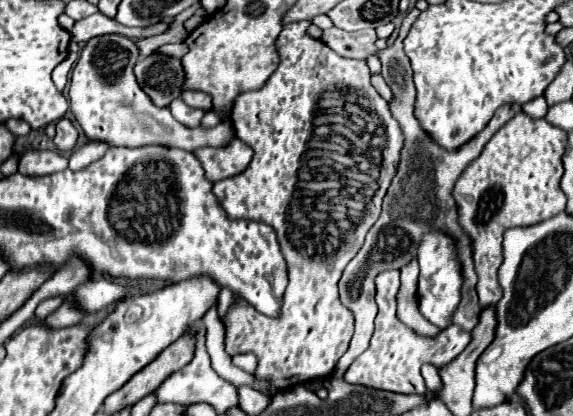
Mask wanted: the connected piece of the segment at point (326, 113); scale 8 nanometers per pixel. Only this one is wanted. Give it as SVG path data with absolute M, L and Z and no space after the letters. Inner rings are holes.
M306 20L286 24L278 36L280 66L276 68L276 72L266 80L262 88L236 96L230 114L232 126L236 128L236 136L252 146L254 156L244 172L214 184L214 194L218 196L228 216L258 220L270 224L276 230L278 242L288 262L290 282L284 294L280 318L268 318L256 312L242 298L236 298L236 304L230 308L224 320L226 352L230 356L252 352L258 358L258 368L254 374L270 380L272 392L328 378L328 374L334 371L338 358L347 351L348 340L354 333L354 316L348 308L342 306L338 298L338 280L348 260L352 260L364 244L366 232L380 216L382 198L398 170L400 150L404 146L402 130L392 118L388 102L370 84L370 70L366 62L338 56L322 40L312 38L308 34L308 26L310 22ZM356 92L374 94L370 96L372 104ZM334 124L340 124L342 128L334 130ZM334 134L344 136L336 148Z

